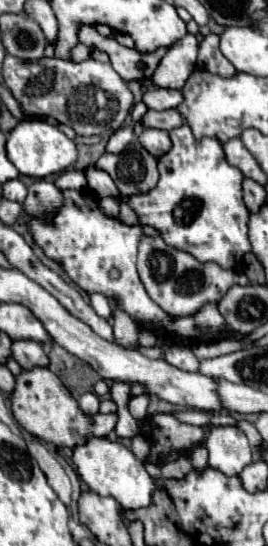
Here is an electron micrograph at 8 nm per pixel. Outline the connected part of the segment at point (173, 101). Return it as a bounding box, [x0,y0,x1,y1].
[142,88,182,110]

